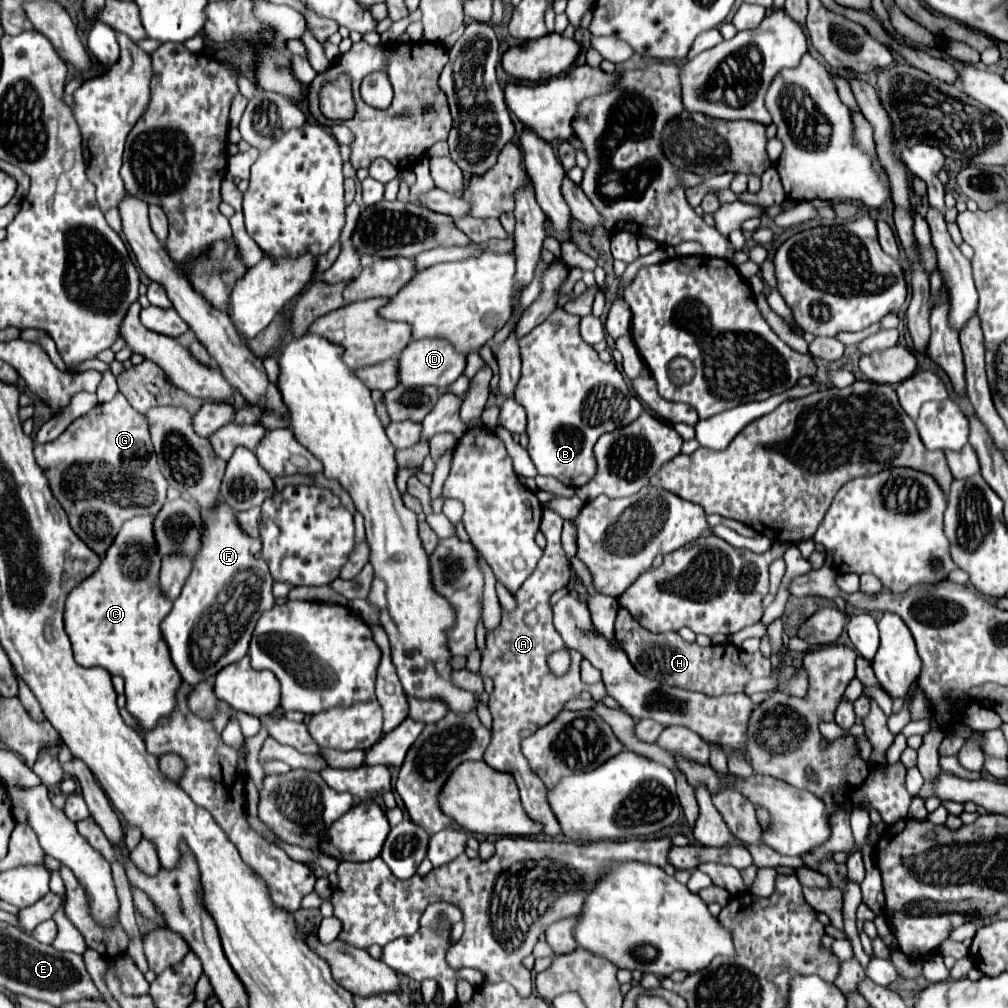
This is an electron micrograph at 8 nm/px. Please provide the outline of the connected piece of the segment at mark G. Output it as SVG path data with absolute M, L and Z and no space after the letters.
M116 393L112 401L96 405L90 413L72 421L56 441L36 445L34 457L48 479L52 495L66 511L72 531L100 557L104 557L124 521L136 515L156 515L166 501L168 481L158 467L150 433L146 429L146 419L130 407L122 393Z

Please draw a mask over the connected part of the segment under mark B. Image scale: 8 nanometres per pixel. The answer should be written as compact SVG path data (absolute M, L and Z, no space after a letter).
M556 309L542 325L532 329L530 335L520 341L520 359L522 359L522 377L518 381L518 393L514 399L526 409L528 415L528 453L544 477L554 477L568 487L582 487L594 477L596 461L592 447L602 433L614 431L622 425L628 425L642 413L642 403L630 393L622 373L614 363L602 363L592 345L584 343L580 337L580 319L568 315L564 309Z

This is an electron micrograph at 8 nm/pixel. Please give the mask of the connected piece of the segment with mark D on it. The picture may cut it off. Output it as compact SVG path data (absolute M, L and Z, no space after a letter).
M420 339L420 341L412 341L402 351L400 365L402 365L402 385L406 387L434 385L438 389L444 389L464 373L466 355L456 351L454 345L446 339Z

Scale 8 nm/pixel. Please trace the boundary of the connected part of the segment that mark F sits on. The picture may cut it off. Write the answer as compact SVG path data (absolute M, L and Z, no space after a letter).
M224 501L218 511L214 509L214 513L206 517L206 521L210 521L210 525L206 525L202 557L194 561L180 597L174 601L170 615L160 625L172 663L180 677L190 685L202 681L214 683L214 677L222 667L240 661L248 651L256 621L274 605L274 581L266 563L256 559L260 539L250 539L242 529L238 529L234 511L226 507Z

